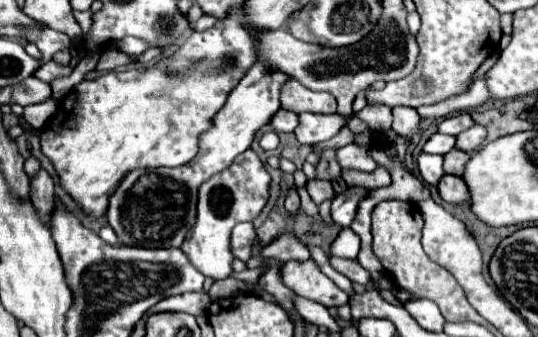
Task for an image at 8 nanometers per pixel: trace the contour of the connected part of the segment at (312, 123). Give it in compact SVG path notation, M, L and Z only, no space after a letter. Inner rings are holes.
M301 113L299 125L295 127L295 137L303 145L313 145L331 139L337 135L337 131L345 125L341 115L313 115L313 113Z

